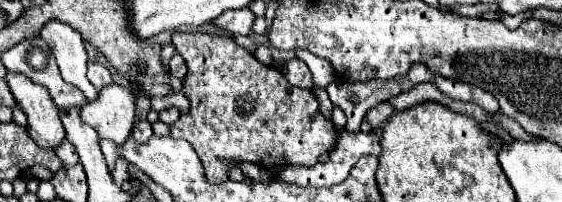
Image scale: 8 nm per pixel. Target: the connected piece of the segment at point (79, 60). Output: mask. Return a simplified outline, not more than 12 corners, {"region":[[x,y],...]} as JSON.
{"region":[[47,21],[49,45],[61,77],[87,101],[97,89],[87,81],[87,51],[81,35],[61,21]]}

